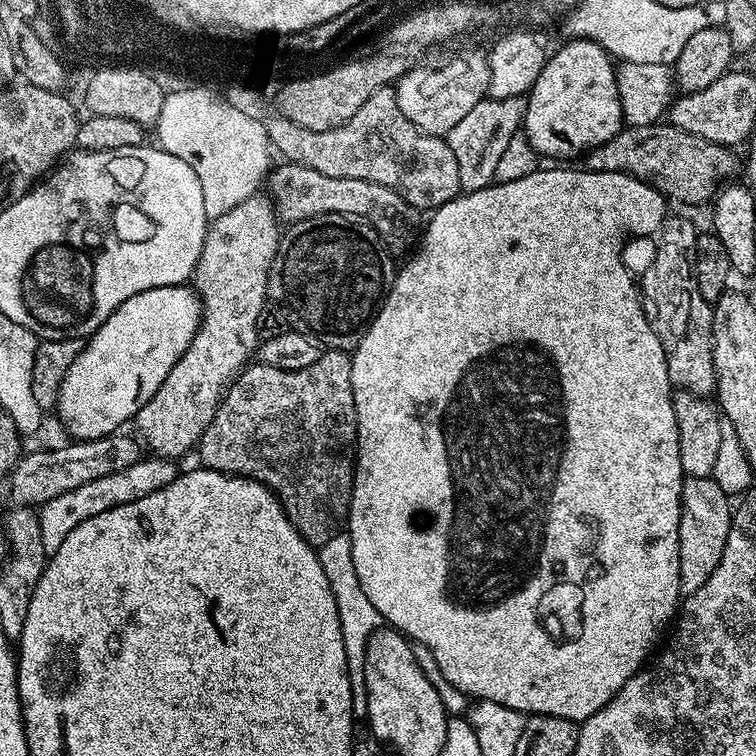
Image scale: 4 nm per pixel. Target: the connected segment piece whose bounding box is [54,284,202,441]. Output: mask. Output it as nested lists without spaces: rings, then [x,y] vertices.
[[[184,284],[162,286],[154,290],[142,290],[142,294],[134,294],[134,298],[126,298],[106,322],[93,336],[87,337],[86,343],[76,353],[74,362],[66,370],[60,383],[58,398],[54,409],[60,415],[64,428],[73,441],[93,440],[103,436],[111,436],[125,426],[124,423],[135,421],[138,410],[154,398],[158,386],[174,370],[174,362],[182,358],[182,354],[190,346],[194,334],[200,325],[200,297],[191,287]]]

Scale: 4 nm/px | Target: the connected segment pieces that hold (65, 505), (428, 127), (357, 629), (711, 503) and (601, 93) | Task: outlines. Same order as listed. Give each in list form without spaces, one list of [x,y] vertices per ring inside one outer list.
[[[142,458],[134,466],[126,466],[126,470],[118,470],[116,474],[106,474],[104,478],[94,478],[94,482],[78,486],[78,490],[66,490],[66,494],[50,498],[50,502],[46,502],[38,512],[44,548],[55,550],[58,546],[62,546],[66,534],[70,534],[74,526],[86,522],[86,518],[94,518],[94,514],[102,514],[114,506],[146,498],[146,494],[154,494],[154,490],[170,486],[170,482],[174,482],[178,475],[176,464],[177,461],[172,458]]]
[[[462,50],[439,62],[438,68],[428,64],[409,67],[407,74],[397,80],[396,104],[420,131],[431,136],[445,137],[488,94],[491,68],[483,50]]]
[[[341,534],[330,538],[330,542],[322,545],[318,551],[322,562],[322,570],[330,581],[330,590],[334,590],[334,602],[338,602],[338,618],[342,626],[342,642],[346,646],[346,658],[348,659],[352,715],[360,718],[366,712],[364,651],[368,645],[370,634],[381,627],[382,621],[378,610],[374,610],[370,598],[366,598],[366,590],[362,590],[362,582],[358,582],[358,574],[354,571],[354,550],[348,535]]]
[[[712,476],[685,479],[680,495],[680,529],[678,530],[678,574],[680,590],[685,597],[696,593],[714,574],[718,562],[722,562],[722,550],[726,550],[726,538],[732,525],[733,505]]]
[[[572,38],[567,42],[569,44],[562,45],[556,53],[552,52],[547,57],[537,81],[526,93],[522,125],[522,133],[535,152],[544,158],[553,156],[556,162],[571,161],[568,160],[571,156],[583,157],[591,148],[610,142],[610,138],[614,138],[625,127],[616,81],[617,65],[609,56],[608,49],[587,38]]]

